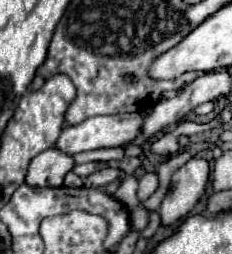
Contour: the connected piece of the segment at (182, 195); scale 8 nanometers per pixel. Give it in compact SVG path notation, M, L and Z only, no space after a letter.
M200 158L188 160L182 168L174 172L170 190L158 208L158 214L164 226L178 222L196 206L196 202L204 194L208 172L210 172L208 162Z

